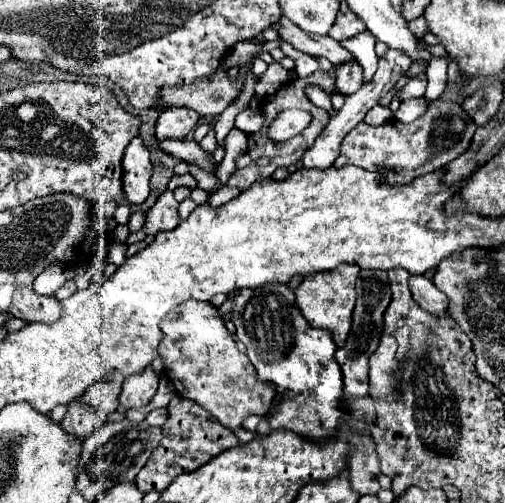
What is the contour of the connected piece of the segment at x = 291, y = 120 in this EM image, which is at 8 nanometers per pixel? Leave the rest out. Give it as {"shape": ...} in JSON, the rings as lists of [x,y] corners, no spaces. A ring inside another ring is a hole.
{"shape":[[[283,110],[271,122],[267,138],[273,142],[287,142],[289,138],[301,134],[311,122],[311,114],[305,110]]]}

